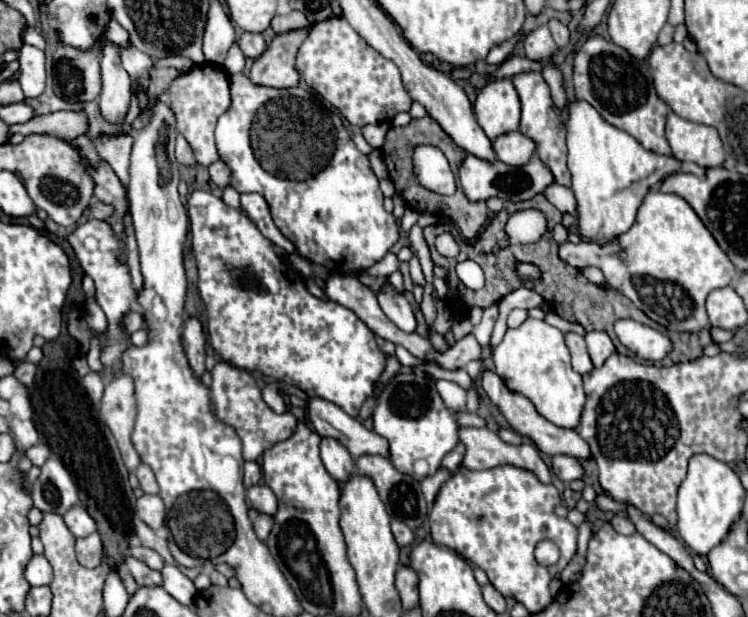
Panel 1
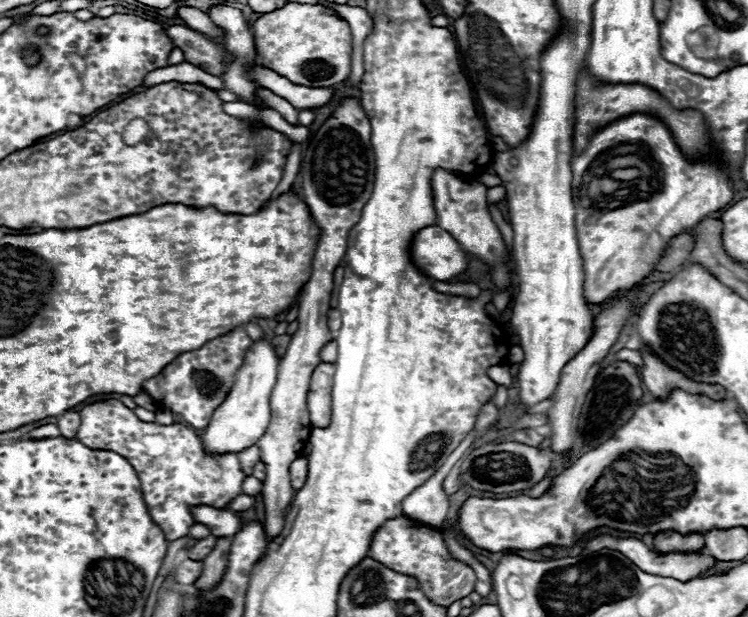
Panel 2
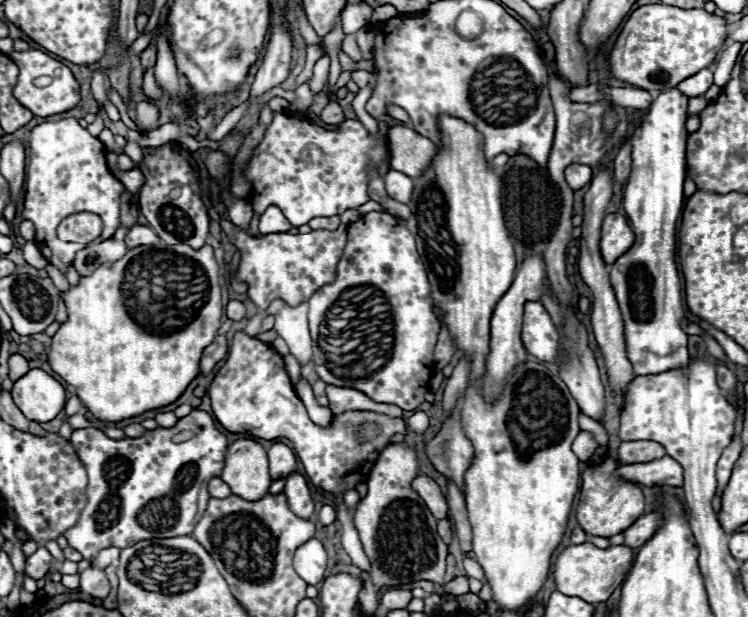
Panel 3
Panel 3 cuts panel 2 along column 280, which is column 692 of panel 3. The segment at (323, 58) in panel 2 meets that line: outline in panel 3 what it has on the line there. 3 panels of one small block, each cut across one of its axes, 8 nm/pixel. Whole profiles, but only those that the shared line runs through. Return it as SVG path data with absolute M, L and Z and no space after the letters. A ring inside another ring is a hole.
M648 4L632 12L624 30L620 32L612 52L610 70L618 80L624 80L644 90L676 88L680 80L710 68L720 46L728 38L728 22L722 16L706 12L704 8L676 8L666 4Z

